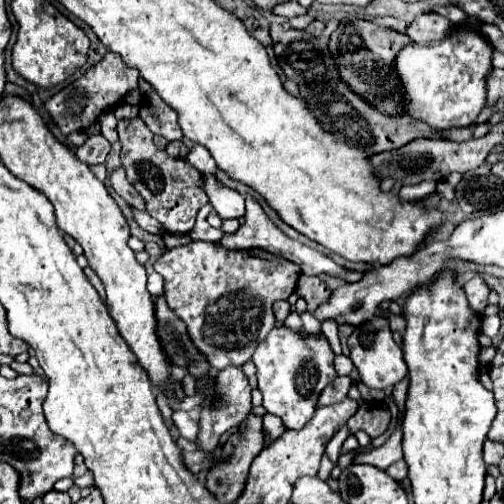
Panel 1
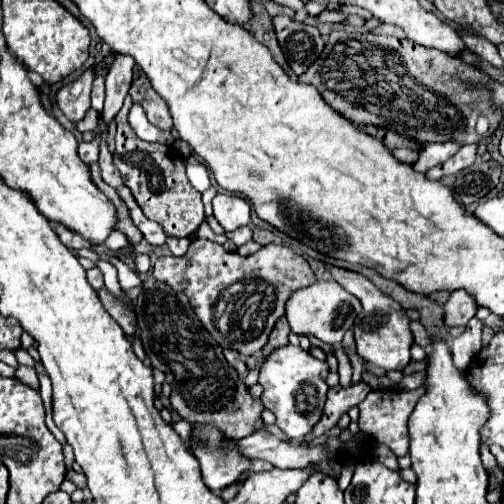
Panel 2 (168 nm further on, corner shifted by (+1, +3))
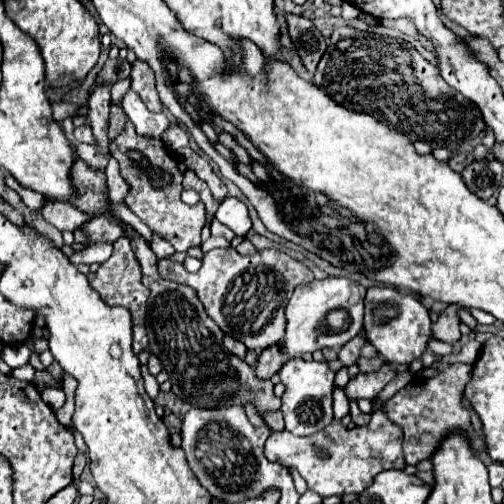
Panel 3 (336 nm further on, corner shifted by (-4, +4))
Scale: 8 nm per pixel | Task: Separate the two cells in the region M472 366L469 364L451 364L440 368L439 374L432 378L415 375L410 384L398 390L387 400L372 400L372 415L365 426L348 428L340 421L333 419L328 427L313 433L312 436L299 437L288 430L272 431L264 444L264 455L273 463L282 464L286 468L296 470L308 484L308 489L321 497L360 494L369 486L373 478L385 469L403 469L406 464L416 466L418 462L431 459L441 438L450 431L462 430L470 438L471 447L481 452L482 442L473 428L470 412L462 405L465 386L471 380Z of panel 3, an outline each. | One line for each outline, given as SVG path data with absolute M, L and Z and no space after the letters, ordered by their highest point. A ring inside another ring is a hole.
M451 364L440 368L439 374L432 378L415 375L410 384L398 390L387 400L372 400L372 412L383 412L388 420L399 426L404 434L402 440L403 457L406 464L416 466L418 462L431 459L441 438L450 431L462 430L470 438L471 447L481 452L482 442L473 428L470 412L462 405L465 386L471 380L472 366L469 364Z
M374 412L365 426L348 428L333 419L328 427L313 433L312 436L299 437L288 430L272 431L264 444L264 455L273 463L296 470L308 484L308 489L321 497L360 494L369 486L373 478L385 469L403 469L406 465L403 457L402 440L404 434L399 426L385 417L383 412Z

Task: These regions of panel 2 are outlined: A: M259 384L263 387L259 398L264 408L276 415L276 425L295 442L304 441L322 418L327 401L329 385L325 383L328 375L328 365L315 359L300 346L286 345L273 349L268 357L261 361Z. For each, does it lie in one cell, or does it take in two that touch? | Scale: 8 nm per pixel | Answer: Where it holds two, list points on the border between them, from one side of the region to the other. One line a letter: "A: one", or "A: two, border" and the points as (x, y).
A: one

